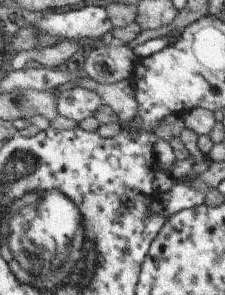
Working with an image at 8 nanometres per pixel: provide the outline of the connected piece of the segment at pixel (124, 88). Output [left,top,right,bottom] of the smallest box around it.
[74,78,139,122]

